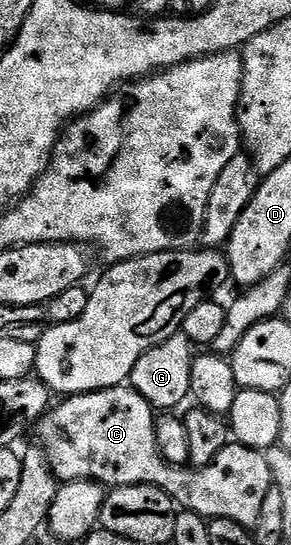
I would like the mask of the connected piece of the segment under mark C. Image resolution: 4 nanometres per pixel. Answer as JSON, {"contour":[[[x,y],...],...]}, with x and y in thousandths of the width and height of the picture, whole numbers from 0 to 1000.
{"contour":[[[416,708],[399,712],[347,714],[340,719],[289,721],[282,725],[234,727],[210,736],[216,741],[182,750],[168,760],[144,765],[124,780],[124,800],[137,809],[141,820],[158,831],[158,839],[172,842],[172,850],[186,861],[186,872],[199,875],[203,883],[237,884],[247,881],[326,881],[337,888],[361,892],[368,897],[388,899],[395,895],[436,895],[440,892],[467,892],[471,888],[519,888],[540,895],[557,895],[588,914],[598,916],[601,927],[615,934],[670,939],[691,947],[708,949],[711,956],[739,954],[742,950],[784,950],[797,958],[825,958],[825,965],[873,971],[887,961],[893,950],[893,936],[907,936],[907,914],[921,914],[921,899],[942,894],[942,879],[935,877],[935,862],[921,855],[911,835],[883,822],[856,822],[814,811],[794,811],[777,817],[770,826],[756,826],[756,833],[742,833],[742,840],[715,855],[698,859],[670,859],[663,855],[629,855],[622,851],[584,851],[550,833],[543,813],[536,811],[536,789],[529,787],[536,776],[536,752],[522,747],[502,732],[495,732],[464,712],[443,708]]]}

